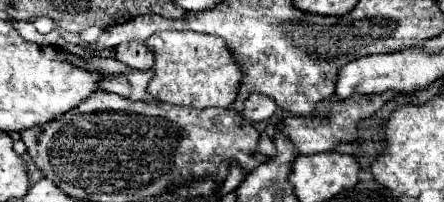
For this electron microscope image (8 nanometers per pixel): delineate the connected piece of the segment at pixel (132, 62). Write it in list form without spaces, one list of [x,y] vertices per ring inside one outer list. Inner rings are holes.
[[[144,41],[122,43],[116,47],[116,59],[132,69],[152,69],[154,67],[154,53],[150,53],[150,45]]]

